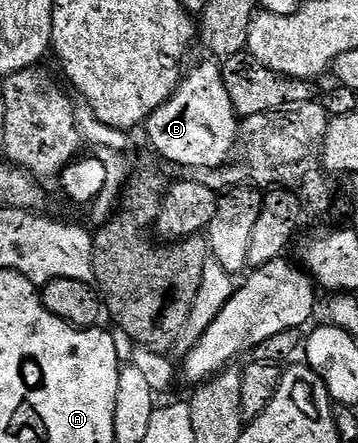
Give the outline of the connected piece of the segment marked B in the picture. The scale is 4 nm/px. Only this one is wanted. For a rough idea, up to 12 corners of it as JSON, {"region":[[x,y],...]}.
{"region":[[200,62],[149,116],[168,162],[229,165],[241,119],[220,75]]}

